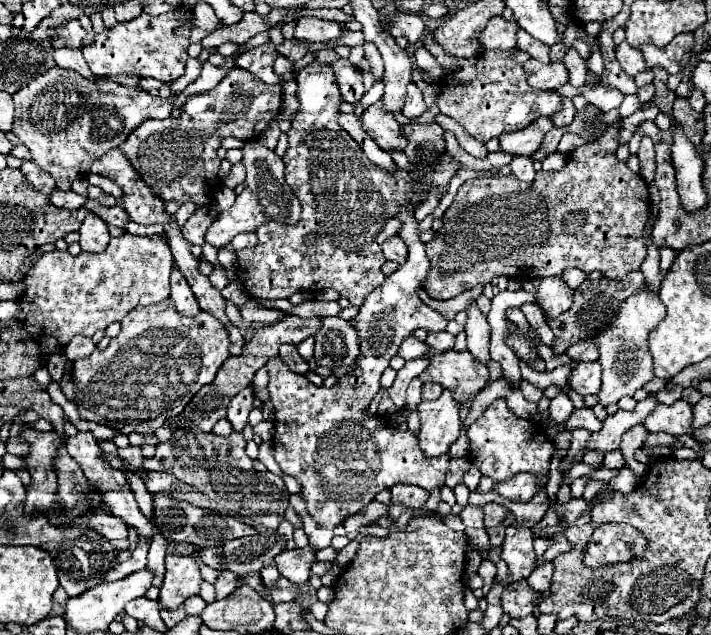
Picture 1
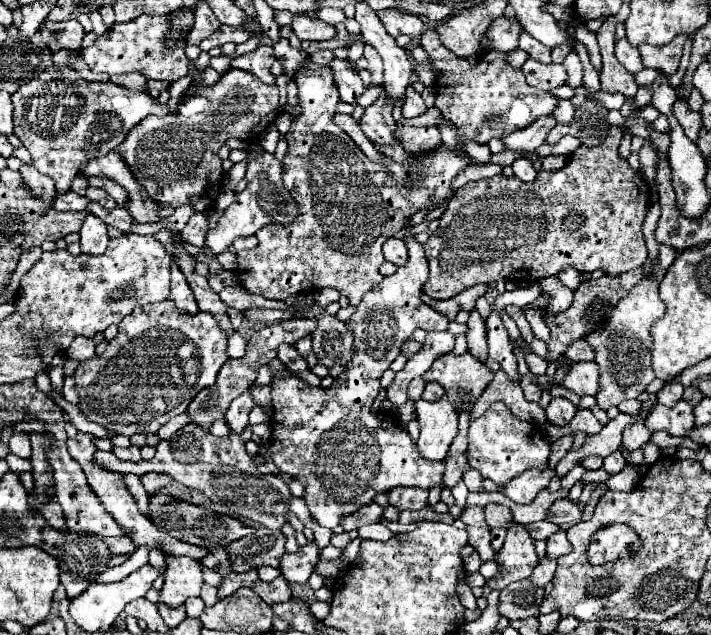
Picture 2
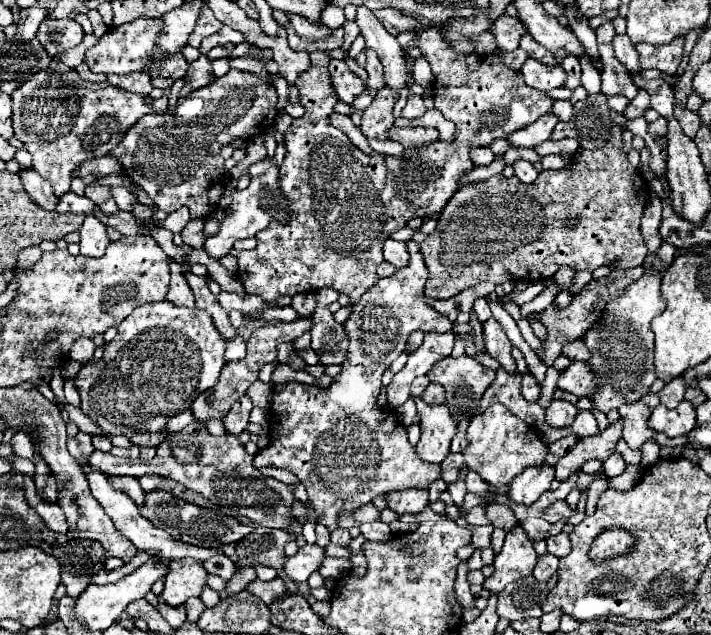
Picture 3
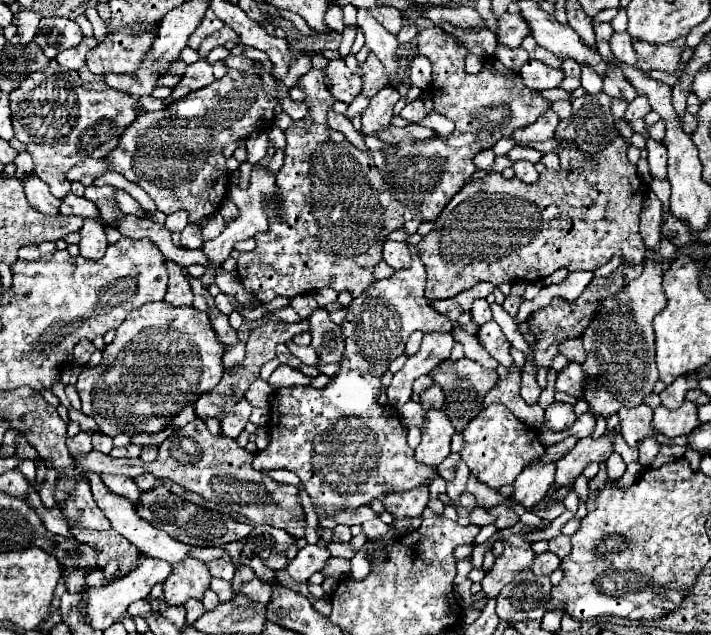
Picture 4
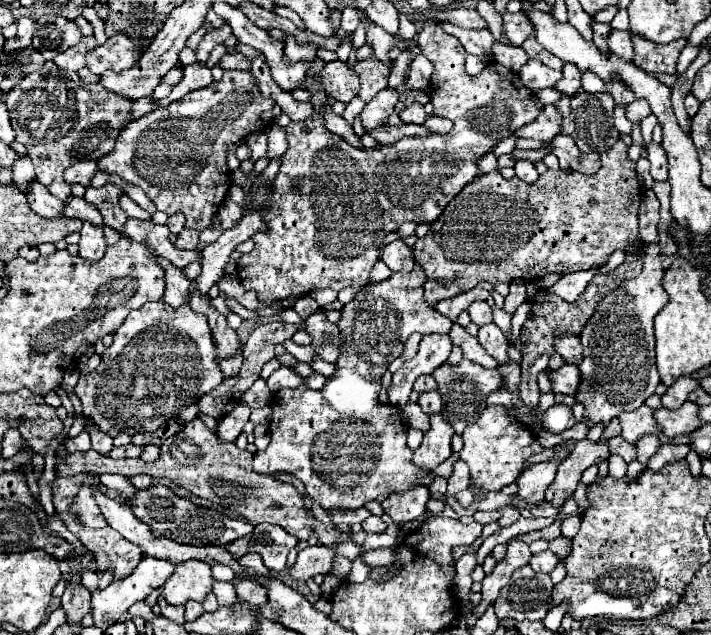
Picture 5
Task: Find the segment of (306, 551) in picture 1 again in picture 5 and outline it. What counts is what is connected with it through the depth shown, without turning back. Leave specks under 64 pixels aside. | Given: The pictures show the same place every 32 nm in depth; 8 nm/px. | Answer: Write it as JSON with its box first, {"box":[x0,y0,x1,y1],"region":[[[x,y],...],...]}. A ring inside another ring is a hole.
{"box":[290,546,334,580],"region":[[[308,546],[298,554],[298,562],[290,570],[292,578],[308,580],[314,576],[326,576],[332,572],[334,564],[334,550],[326,546]]]}

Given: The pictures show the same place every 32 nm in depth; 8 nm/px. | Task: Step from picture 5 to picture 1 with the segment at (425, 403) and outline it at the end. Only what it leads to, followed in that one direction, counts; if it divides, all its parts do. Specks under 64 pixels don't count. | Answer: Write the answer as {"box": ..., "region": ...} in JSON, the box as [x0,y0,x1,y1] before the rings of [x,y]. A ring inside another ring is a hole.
{"box":[422,382,444,400],"region":[[[428,382],[428,384],[424,384],[424,388],[422,388],[422,400],[436,400],[442,390],[444,390],[444,388],[442,388],[440,384]]]}

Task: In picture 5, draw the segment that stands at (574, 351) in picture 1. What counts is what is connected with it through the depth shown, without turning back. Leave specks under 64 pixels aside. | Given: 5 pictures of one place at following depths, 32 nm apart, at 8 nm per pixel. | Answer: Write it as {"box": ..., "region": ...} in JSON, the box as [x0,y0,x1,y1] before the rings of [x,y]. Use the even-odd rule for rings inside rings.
{"box":[554,334,582,364],"region":[[[568,334],[558,336],[554,340],[554,350],[562,356],[566,364],[580,364],[582,360],[582,346],[578,336],[568,336]]]}

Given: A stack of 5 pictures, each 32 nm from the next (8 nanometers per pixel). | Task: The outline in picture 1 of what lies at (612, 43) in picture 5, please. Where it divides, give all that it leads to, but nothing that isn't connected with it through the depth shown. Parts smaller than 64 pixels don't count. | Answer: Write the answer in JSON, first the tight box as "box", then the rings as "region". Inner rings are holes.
{"box":[616,42,646,76],"region":[[[622,42],[620,46],[616,46],[616,58],[618,58],[620,66],[624,68],[624,72],[630,76],[636,76],[638,72],[646,70],[646,64],[644,64],[640,50],[632,48],[628,42]]]}

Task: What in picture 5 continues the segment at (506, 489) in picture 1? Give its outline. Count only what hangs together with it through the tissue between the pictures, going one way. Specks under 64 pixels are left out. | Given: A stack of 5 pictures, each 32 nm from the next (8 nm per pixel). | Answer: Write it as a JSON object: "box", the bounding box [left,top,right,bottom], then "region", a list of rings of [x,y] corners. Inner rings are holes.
{"box":[516,442,570,506],"region":[[[560,442],[556,446],[554,456],[550,460],[534,464],[528,470],[524,470],[518,476],[518,480],[516,480],[516,484],[518,484],[518,498],[526,500],[528,506],[540,504],[544,500],[546,488],[552,484],[552,480],[556,476],[556,468],[558,468],[560,460],[566,458],[568,454],[570,454],[570,448],[566,446],[566,442]]]}

